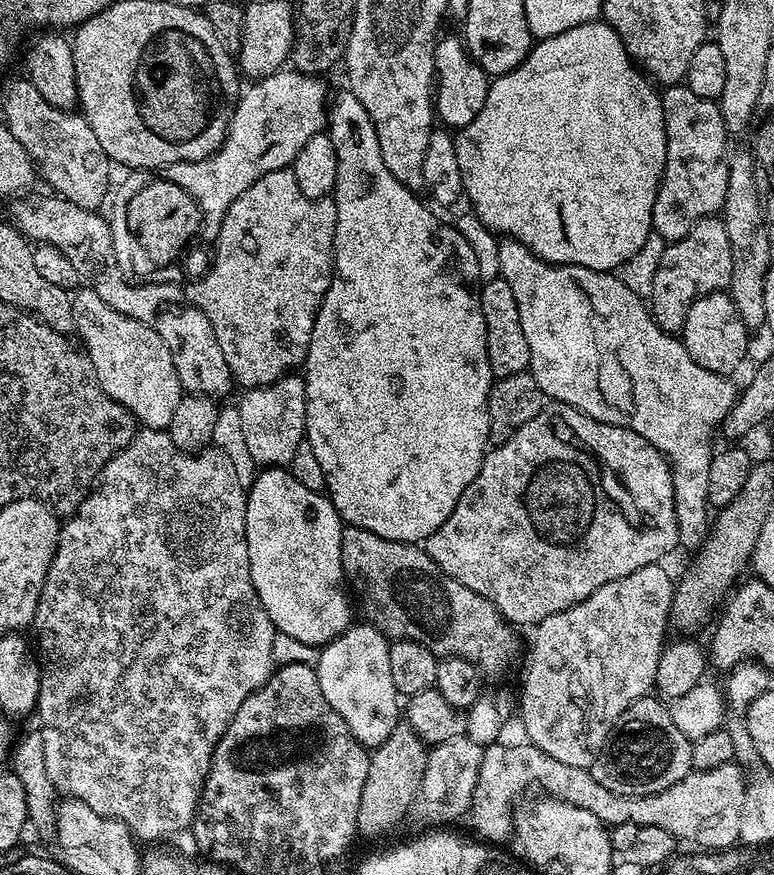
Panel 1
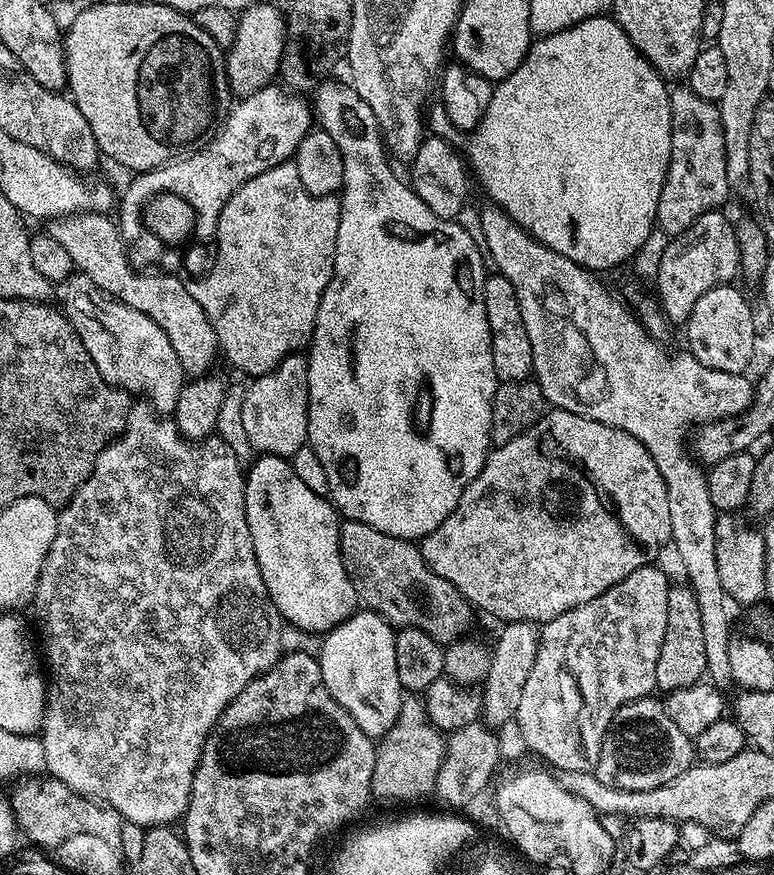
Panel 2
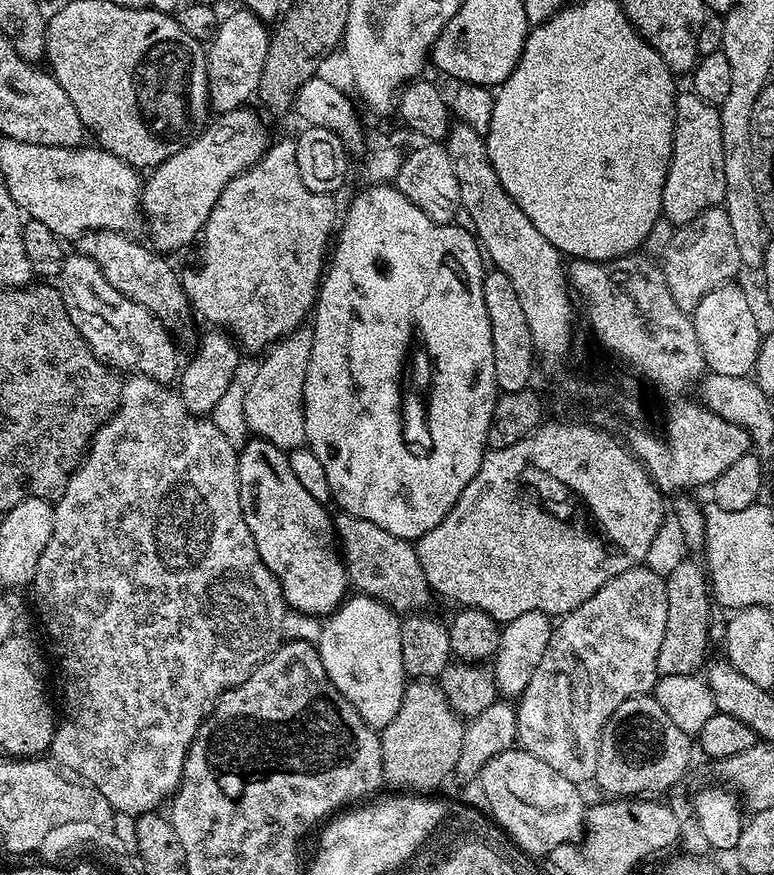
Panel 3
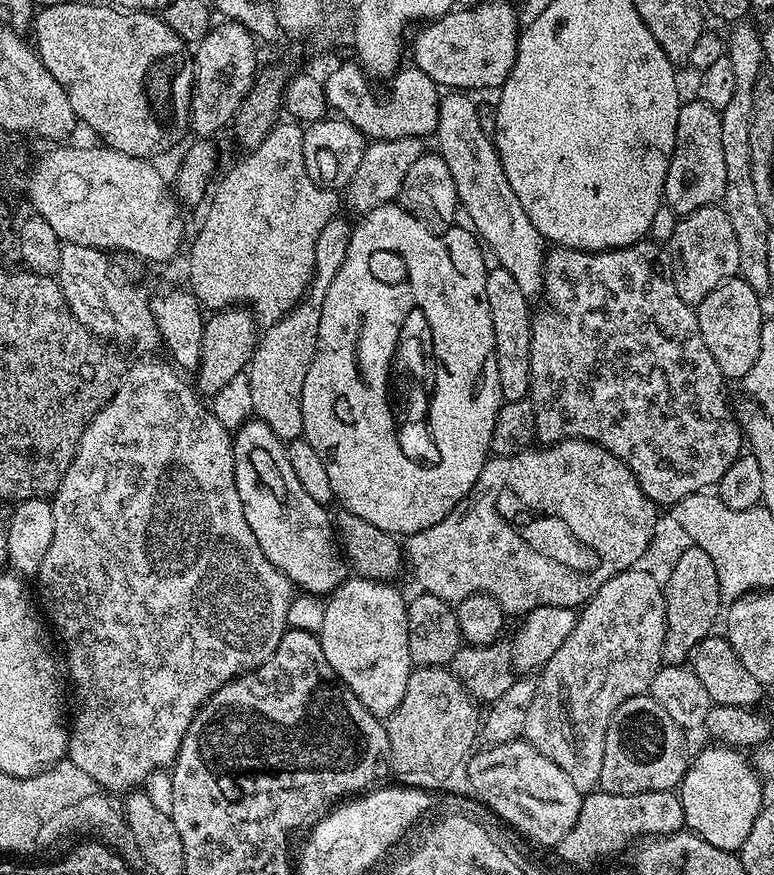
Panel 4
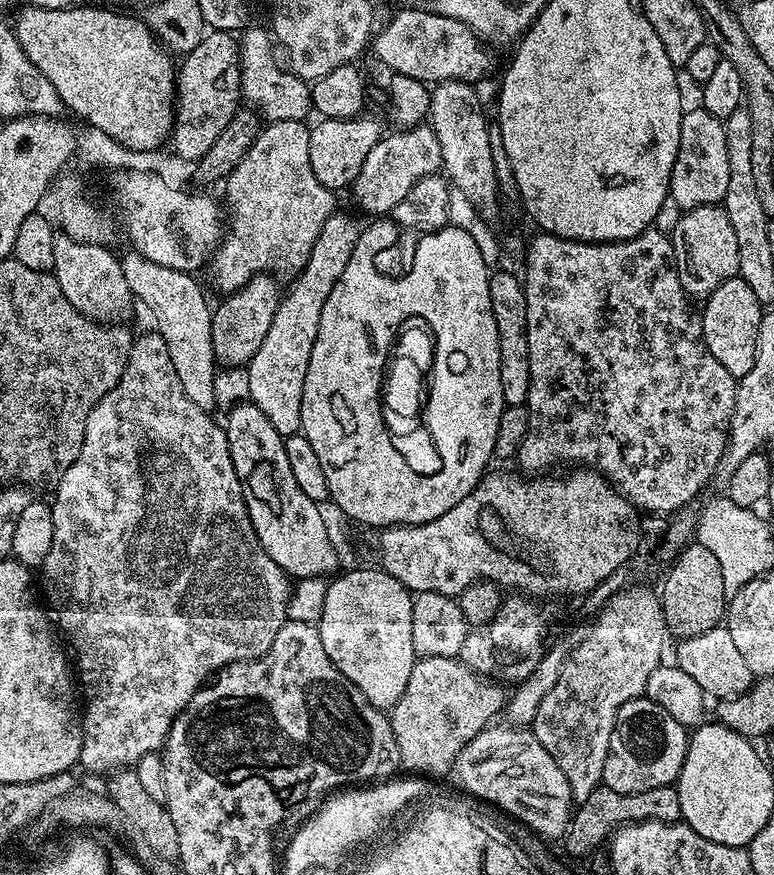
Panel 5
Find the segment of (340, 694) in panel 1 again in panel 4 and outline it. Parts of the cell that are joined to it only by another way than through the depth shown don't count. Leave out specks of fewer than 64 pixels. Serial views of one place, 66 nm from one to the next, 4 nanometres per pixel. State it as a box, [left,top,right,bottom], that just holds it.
[318,578,414,718]

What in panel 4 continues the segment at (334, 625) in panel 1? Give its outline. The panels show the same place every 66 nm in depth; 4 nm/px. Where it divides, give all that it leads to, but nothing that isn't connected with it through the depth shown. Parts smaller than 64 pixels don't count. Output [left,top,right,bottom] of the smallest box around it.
[232,418,350,598]

